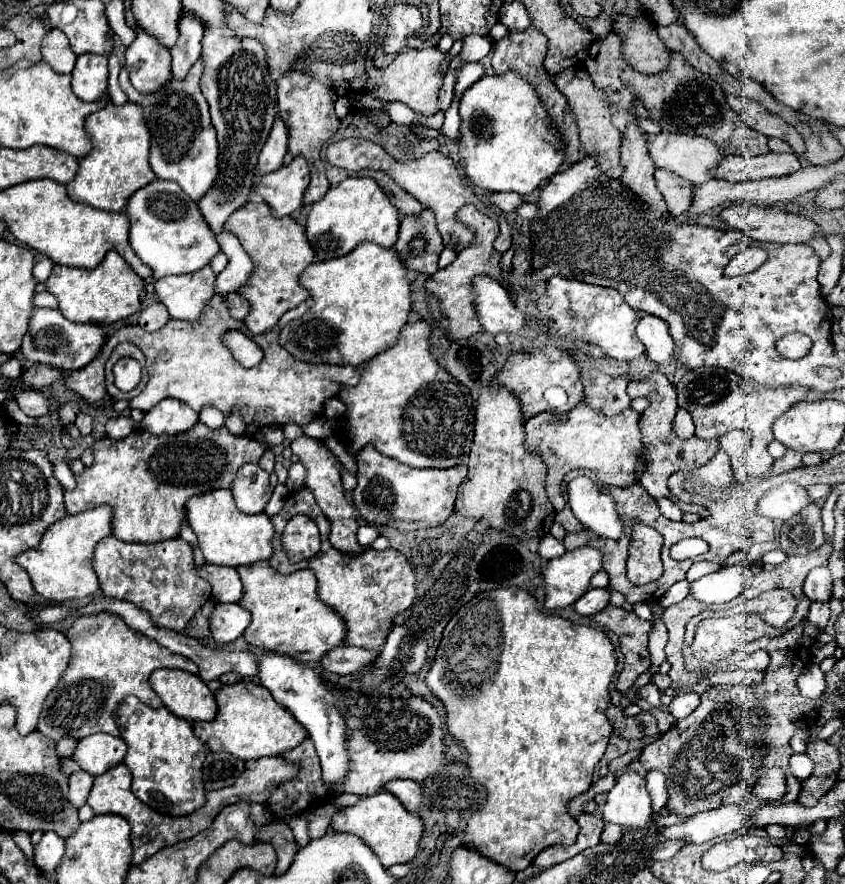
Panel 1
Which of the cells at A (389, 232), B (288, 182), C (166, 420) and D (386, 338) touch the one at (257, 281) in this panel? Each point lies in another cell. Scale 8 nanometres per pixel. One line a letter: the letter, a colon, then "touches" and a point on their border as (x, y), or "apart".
A: touches (310, 244)
B: touches (272, 211)
C: apart
D: touches (302, 284)

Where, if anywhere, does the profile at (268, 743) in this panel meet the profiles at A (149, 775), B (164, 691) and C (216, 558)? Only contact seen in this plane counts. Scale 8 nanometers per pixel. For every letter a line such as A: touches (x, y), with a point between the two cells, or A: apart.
A: touches (199, 738)
B: touches (216, 712)
C: apart

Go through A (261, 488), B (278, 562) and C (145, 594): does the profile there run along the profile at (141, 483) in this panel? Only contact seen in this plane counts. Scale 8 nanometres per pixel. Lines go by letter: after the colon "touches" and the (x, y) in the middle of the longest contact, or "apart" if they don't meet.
A: touches (238, 469)
B: apart
C: touches (142, 542)

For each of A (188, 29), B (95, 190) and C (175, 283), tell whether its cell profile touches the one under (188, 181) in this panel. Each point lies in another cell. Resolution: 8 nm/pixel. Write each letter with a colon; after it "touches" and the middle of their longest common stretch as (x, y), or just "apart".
A: touches (188, 71)
B: touches (150, 136)
C: apart

